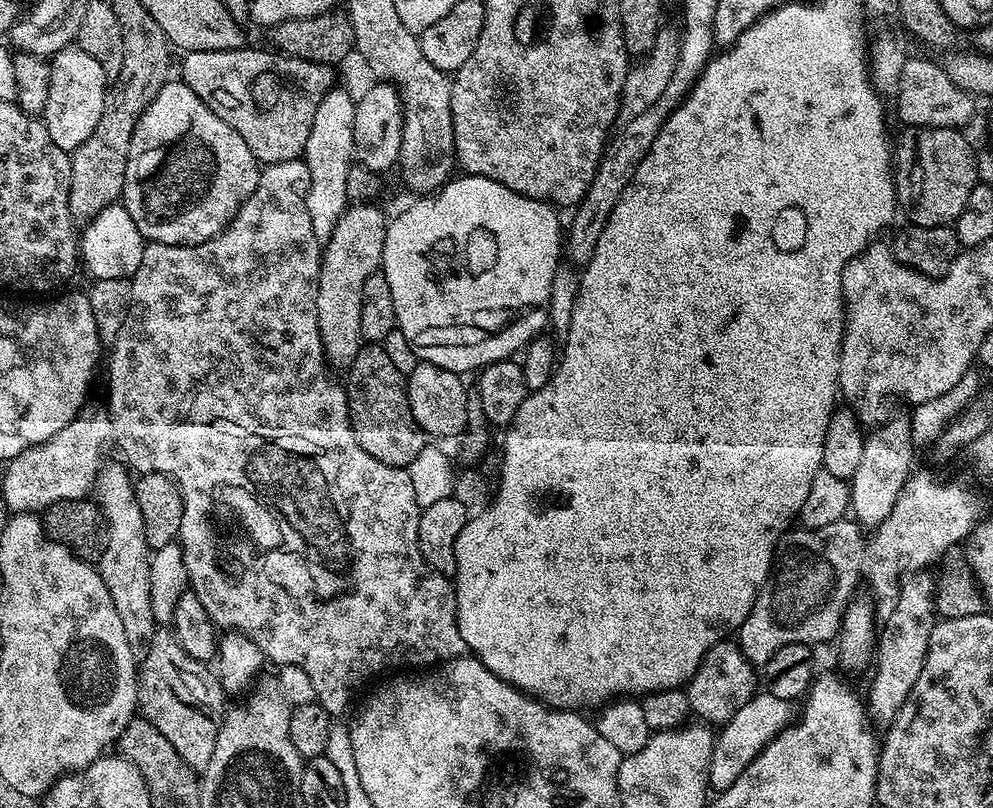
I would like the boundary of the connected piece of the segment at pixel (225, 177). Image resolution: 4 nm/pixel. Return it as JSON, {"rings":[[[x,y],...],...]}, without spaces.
{"rings":[[[164,83],[134,126],[126,158],[122,203],[145,241],[187,246],[214,239],[236,217],[242,202],[254,194],[262,168],[254,154],[250,154],[250,146],[190,86],[172,83]]]}

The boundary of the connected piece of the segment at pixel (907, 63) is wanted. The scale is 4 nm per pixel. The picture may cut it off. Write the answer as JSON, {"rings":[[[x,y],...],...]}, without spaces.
{"rings":[[[905,59],[902,66],[902,74],[898,78],[898,90],[894,97],[896,112],[900,115],[900,120],[904,124],[909,124],[912,130],[921,128],[958,128],[963,129],[964,124],[972,120],[972,115],[976,112],[977,101],[967,92],[963,92],[957,84],[950,82],[950,74],[939,63],[932,60],[912,60]]]}

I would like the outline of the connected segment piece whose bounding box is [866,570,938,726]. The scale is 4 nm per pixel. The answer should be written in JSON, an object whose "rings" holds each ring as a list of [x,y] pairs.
{"rings":[[[931,571],[913,572],[901,583],[898,591],[895,593],[894,601],[896,605],[892,608],[892,613],[888,616],[888,621],[883,621],[876,637],[876,646],[874,649],[874,668],[876,664],[876,673],[872,676],[872,685],[866,692],[866,707],[873,725],[887,726],[894,722],[902,702],[910,698],[910,690],[914,690],[914,682],[918,682],[918,674],[922,674],[922,666],[926,662],[926,654],[930,646],[930,634],[932,627],[936,625],[938,616],[936,613],[936,585],[937,581]]]}

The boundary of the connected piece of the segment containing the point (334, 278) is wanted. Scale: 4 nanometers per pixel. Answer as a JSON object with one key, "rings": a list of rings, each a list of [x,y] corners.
{"rings":[[[356,202],[345,208],[342,218],[338,218],[338,224],[334,226],[334,234],[330,234],[330,238],[322,244],[318,274],[318,334],[322,338],[324,357],[333,369],[348,369],[358,350],[366,343],[362,334],[362,286],[366,286],[366,278],[370,278],[370,274],[381,271],[384,263],[384,239],[388,229],[386,216],[375,206],[372,202]]]}

